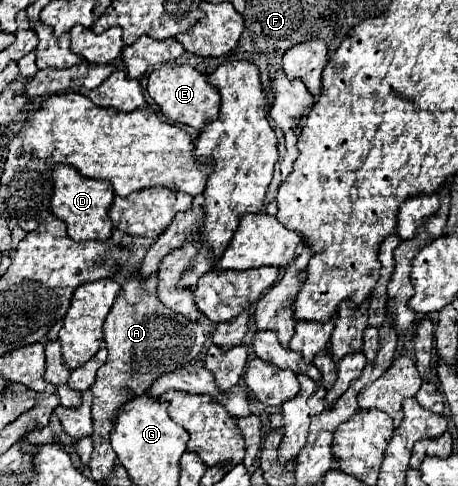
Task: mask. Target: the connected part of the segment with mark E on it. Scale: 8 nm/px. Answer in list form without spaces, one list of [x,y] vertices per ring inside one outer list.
[[[159,65],[151,71],[147,79],[147,93],[151,99],[159,105],[159,109],[169,117],[171,123],[189,125],[193,129],[201,129],[205,123],[215,121],[219,113],[219,93],[217,89],[207,81],[205,75],[201,75],[197,69],[189,65]]]

